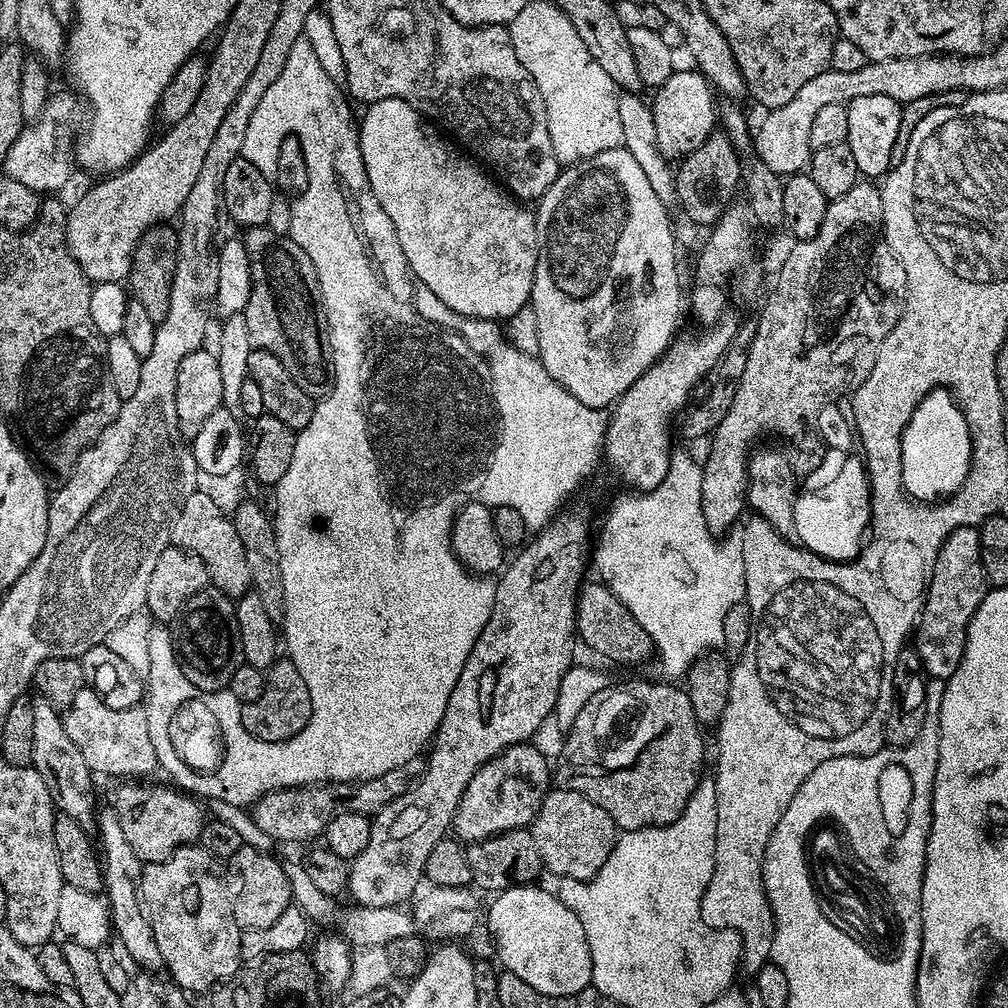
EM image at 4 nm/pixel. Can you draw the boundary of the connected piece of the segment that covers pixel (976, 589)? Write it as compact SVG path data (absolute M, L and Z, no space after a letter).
M979 527L954 529L938 550L934 570L928 577L928 590L924 593L924 607L914 628L914 647L931 679L946 681L958 670L966 646L968 623L989 587L988 575L982 566Z

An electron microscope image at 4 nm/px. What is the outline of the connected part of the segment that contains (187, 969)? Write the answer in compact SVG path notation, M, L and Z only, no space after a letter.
M185 846L176 848L170 858L166 858L157 864L144 864L140 870L140 905L142 914L146 914L146 922L150 922L150 930L154 930L154 942L158 942L158 954L162 954L162 962L167 975L175 982L178 987L183 988L185 993L199 994L209 991L219 980L224 982L231 981L232 977L240 971L242 967L242 957L240 954L240 933L241 929L234 918L234 906L232 905L232 893L229 881L226 879L226 868L215 856L209 854L205 848L199 846Z

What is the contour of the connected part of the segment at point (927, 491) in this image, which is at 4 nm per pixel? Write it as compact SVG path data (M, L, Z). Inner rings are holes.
M944 387L928 392L915 408L900 440L904 489L912 499L934 502L951 496L964 484L972 464L972 439L969 424Z

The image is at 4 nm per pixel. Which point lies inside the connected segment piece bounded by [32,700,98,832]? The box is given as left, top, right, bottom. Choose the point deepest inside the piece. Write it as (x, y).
(61, 764)

